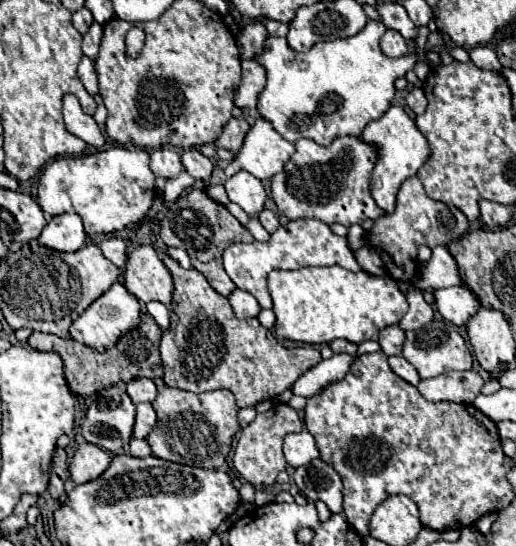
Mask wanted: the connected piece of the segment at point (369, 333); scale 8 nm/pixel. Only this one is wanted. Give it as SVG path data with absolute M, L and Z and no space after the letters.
M339 265L275 271L269 275L269 293L277 315L275 333L311 345L331 343L333 339L347 339L357 345L375 341L379 331L399 323L409 307L405 293L391 277L375 277L365 271L353 273Z

